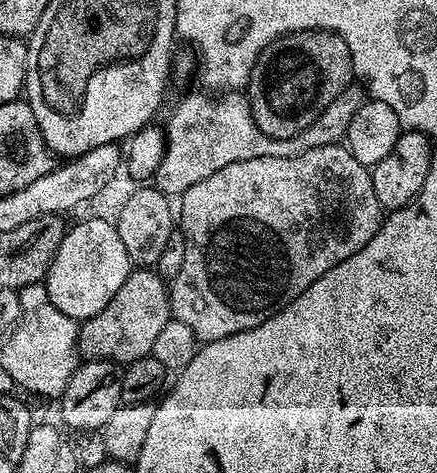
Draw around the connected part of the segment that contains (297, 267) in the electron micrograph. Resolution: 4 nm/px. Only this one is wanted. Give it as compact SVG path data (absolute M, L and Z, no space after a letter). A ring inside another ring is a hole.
M342 143L328 147L312 147L312 151L304 151L295 157L261 157L232 163L216 171L216 175L208 175L208 179L202 179L200 183L196 183L196 187L190 187L188 191L181 193L180 201L182 201L180 232L186 239L186 250L184 267L180 267L180 271L168 285L170 311L173 320L188 323L194 336L202 343L255 329L260 327L260 323L272 319L272 315L276 315L281 309L293 303L301 293L308 291L308 287L312 287L312 283L316 283L320 275L332 271L332 267L344 263L344 259L356 255L356 251L363 249L377 235L378 228L382 226L384 220L383 207L376 199L376 191L372 191L370 169L360 164Z

